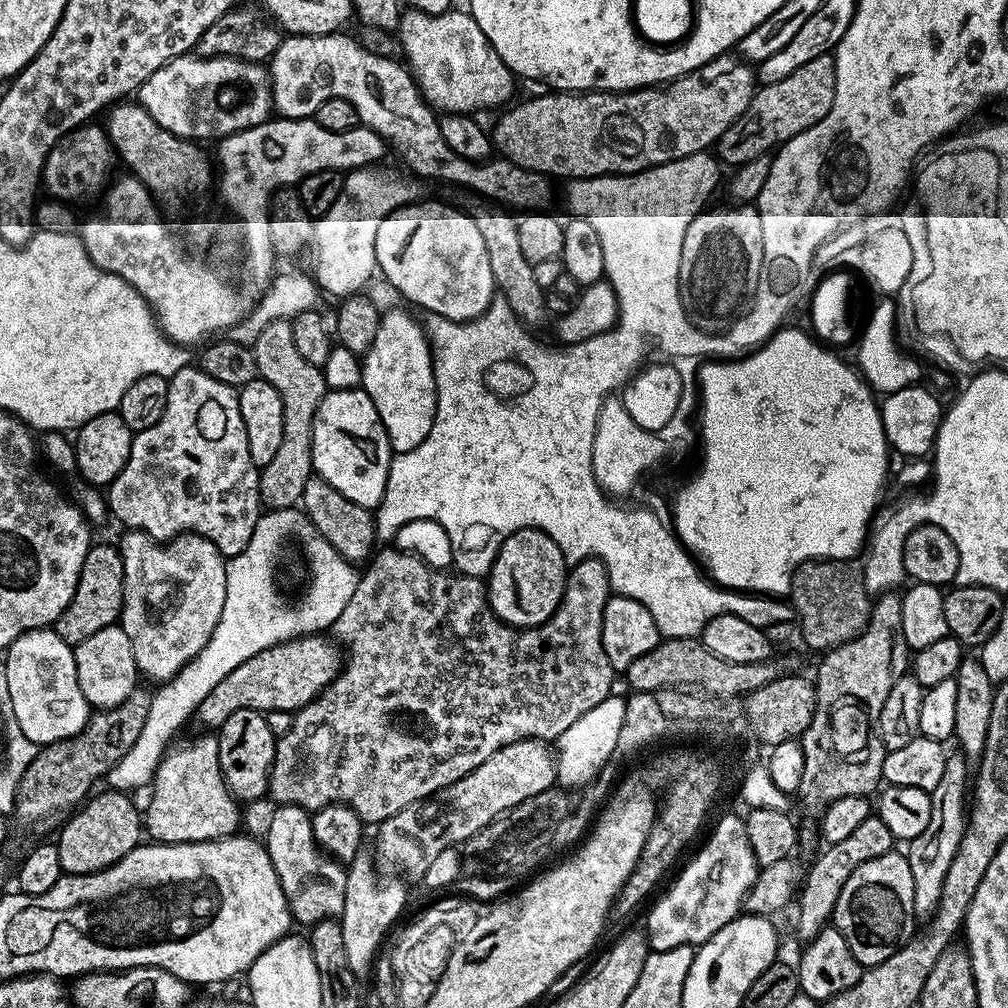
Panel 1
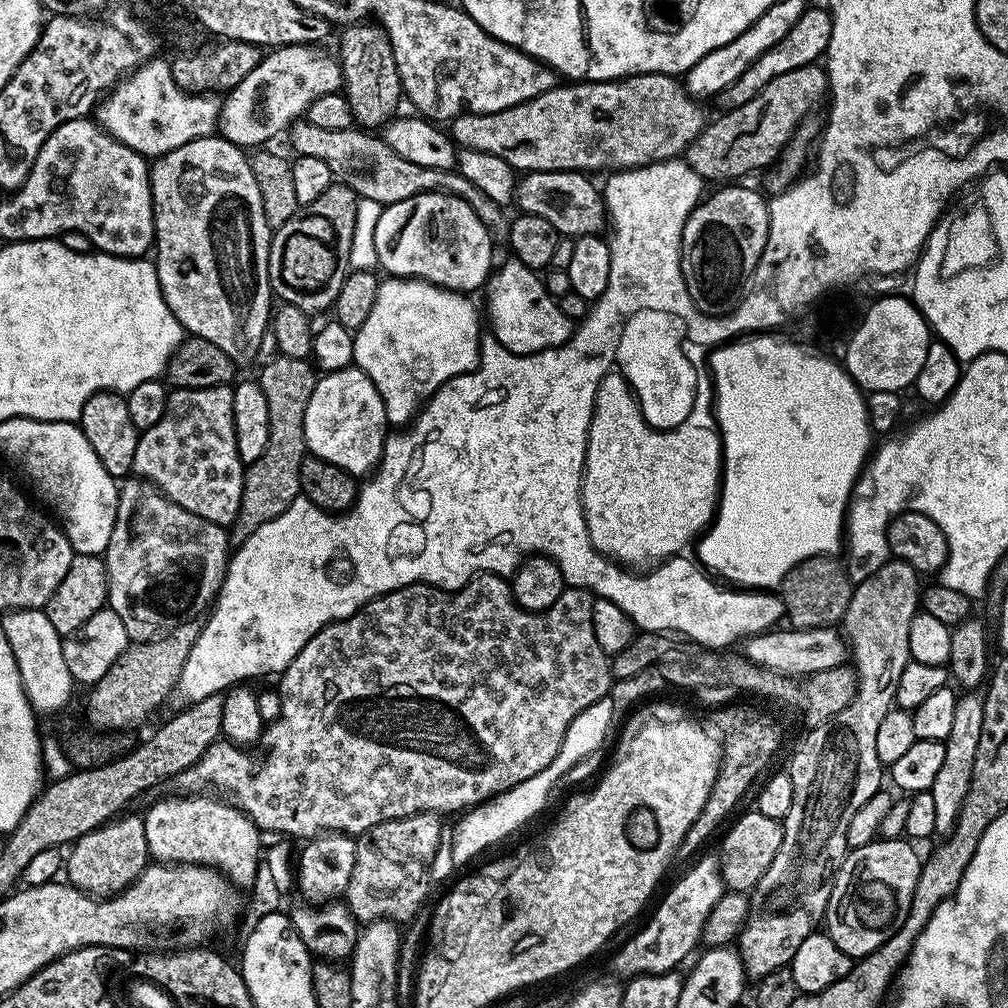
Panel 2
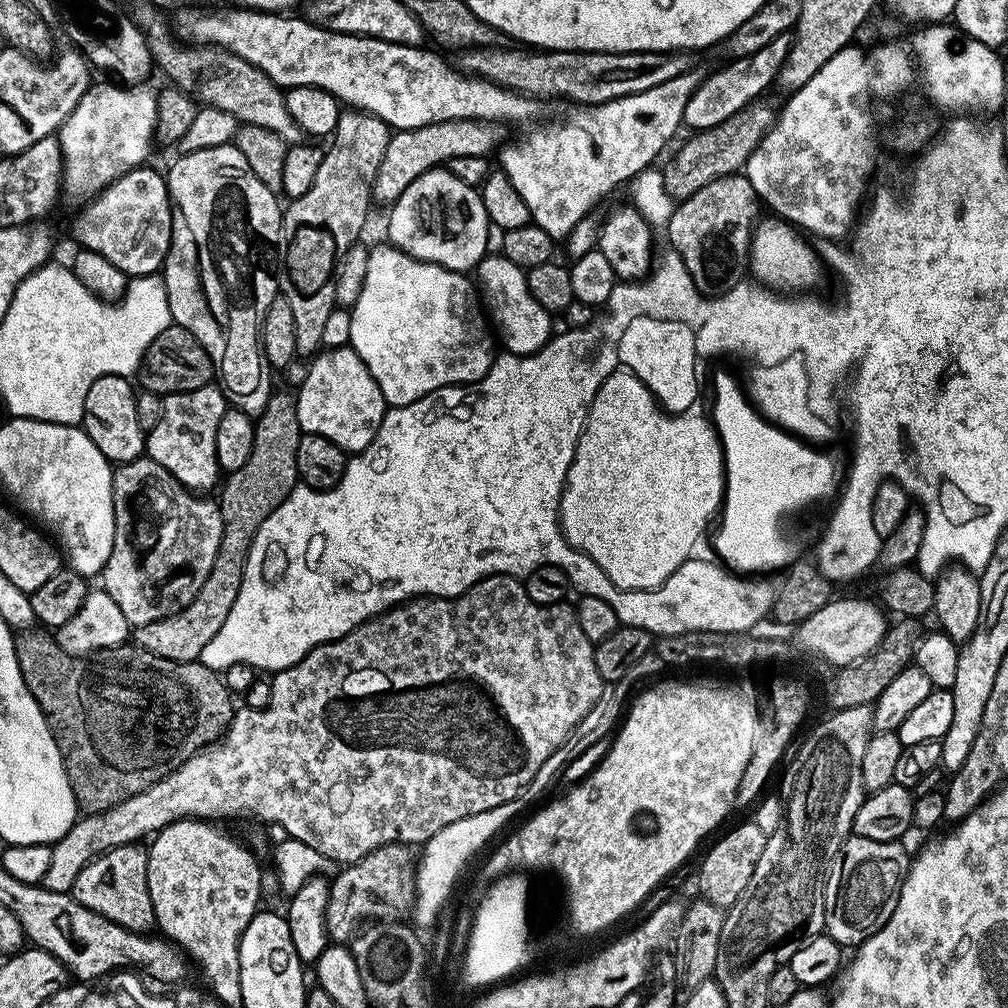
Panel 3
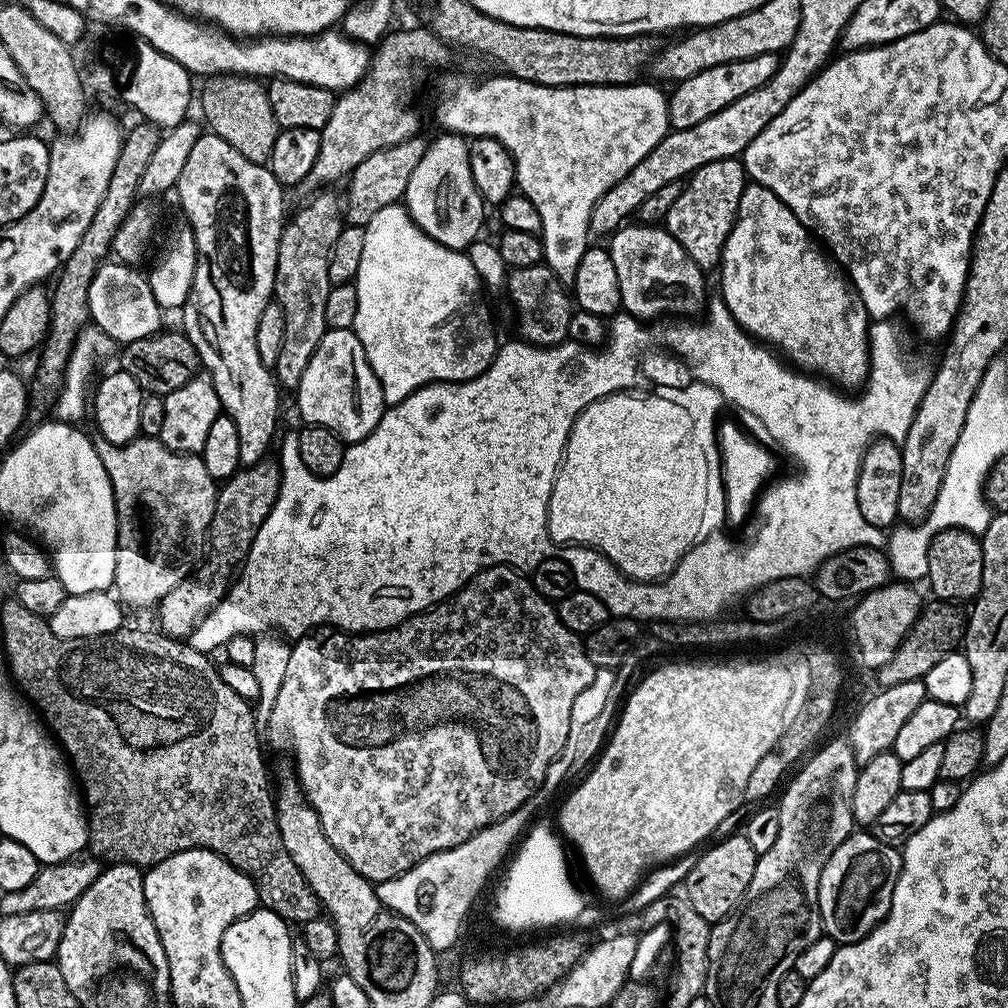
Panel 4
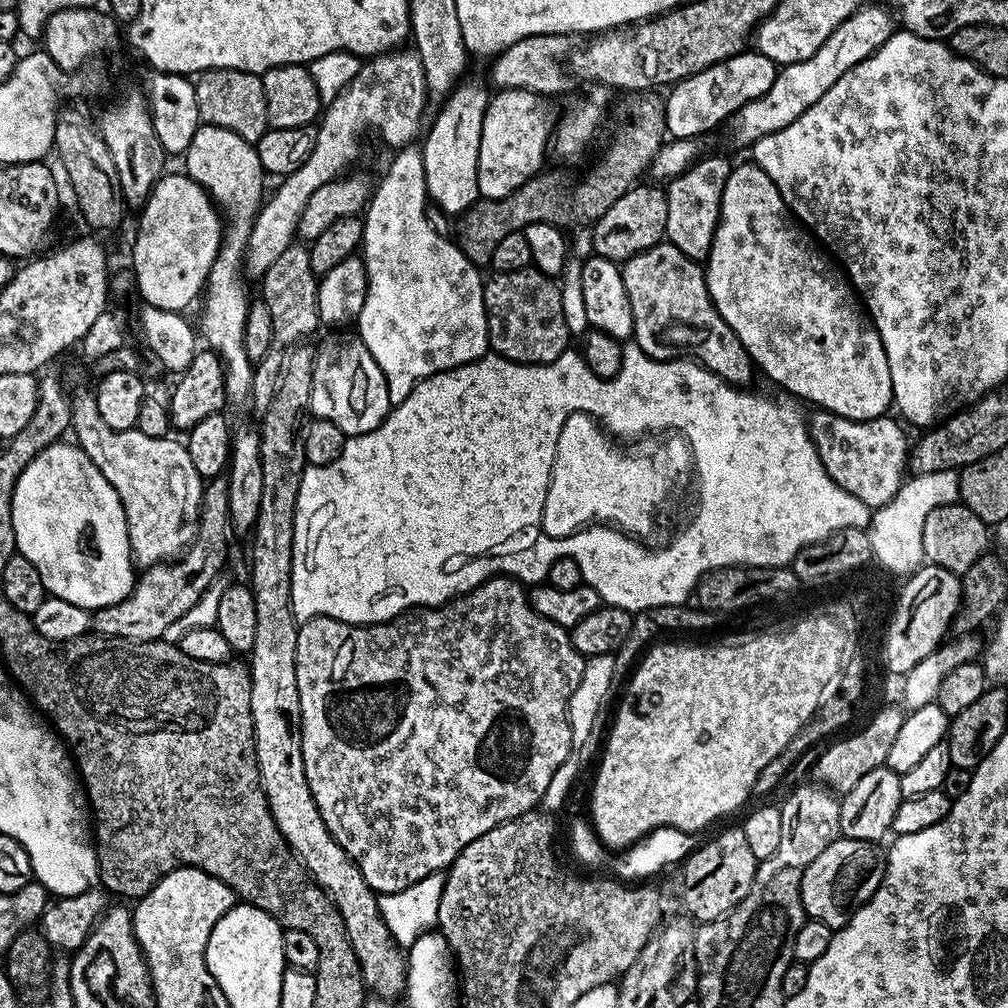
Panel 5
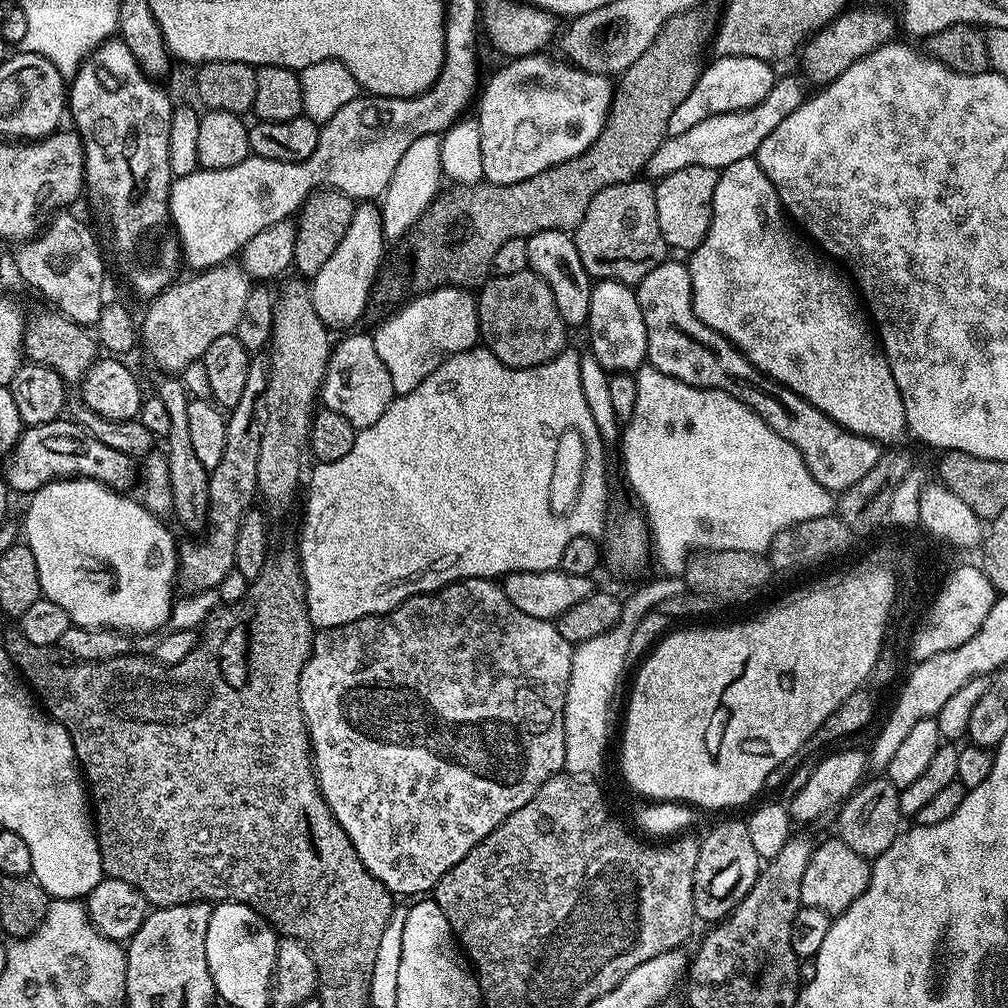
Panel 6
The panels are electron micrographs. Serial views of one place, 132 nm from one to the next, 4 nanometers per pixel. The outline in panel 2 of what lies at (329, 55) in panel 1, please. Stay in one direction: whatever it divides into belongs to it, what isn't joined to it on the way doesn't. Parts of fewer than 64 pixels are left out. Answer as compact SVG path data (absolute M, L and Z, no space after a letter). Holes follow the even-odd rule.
M285 44L282 48L269 51L258 66L254 66L254 70L250 70L250 74L246 74L246 78L242 78L242 82L223 97L219 135L245 150L259 149L280 131L281 135L291 128L307 113L314 101L322 98L322 94L340 92L340 61L335 55L327 56L320 50L307 44ZM525 172L516 182L515 207L520 212L538 214L558 230L561 237L579 238L581 236L595 236L603 233L606 228L606 213L604 198L599 187L592 185L583 172Z

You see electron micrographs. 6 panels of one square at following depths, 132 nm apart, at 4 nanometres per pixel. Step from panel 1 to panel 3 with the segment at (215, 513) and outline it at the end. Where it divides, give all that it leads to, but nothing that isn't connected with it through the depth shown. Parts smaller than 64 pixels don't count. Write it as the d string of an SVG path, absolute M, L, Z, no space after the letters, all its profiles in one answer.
M215 383L163 397L158 426L146 433L147 459L158 462L189 492L211 493L211 488L215 489L222 480L218 454L214 454L214 438L218 435L218 422L222 422L222 414L229 406Z

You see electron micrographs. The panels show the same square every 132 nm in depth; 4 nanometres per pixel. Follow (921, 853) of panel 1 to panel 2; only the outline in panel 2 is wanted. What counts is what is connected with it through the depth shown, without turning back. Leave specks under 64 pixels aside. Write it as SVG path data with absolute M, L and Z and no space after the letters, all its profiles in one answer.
M968 690L957 695L954 706L954 722L950 725L948 739L944 741L946 755L938 770L938 775L934 777L934 786L931 788L934 794L934 826L937 833L947 834L951 832L962 808L962 802L966 798L966 790L970 790L970 778L974 774L974 758L978 754L978 738L982 738L983 713L983 691Z

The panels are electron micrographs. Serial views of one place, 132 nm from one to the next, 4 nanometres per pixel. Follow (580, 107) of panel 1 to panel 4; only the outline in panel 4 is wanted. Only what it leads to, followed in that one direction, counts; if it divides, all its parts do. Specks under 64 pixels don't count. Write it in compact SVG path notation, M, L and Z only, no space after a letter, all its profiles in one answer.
M417 134L406 142L398 142L398 146L378 150L370 154L370 158L362 158L358 166L347 177L348 201L345 199L342 204L342 212L348 224L366 225L378 210L386 210L386 206L398 204L403 201L406 194L406 186L410 182L410 174L422 162L422 154L426 147L426 140L423 135Z

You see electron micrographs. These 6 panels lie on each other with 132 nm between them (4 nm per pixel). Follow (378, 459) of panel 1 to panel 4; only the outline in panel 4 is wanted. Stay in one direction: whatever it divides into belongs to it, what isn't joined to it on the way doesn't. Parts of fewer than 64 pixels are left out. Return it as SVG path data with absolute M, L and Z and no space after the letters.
M329 328L324 333L294 396L305 425L322 426L345 442L365 440L378 426L386 407L382 386L352 328Z

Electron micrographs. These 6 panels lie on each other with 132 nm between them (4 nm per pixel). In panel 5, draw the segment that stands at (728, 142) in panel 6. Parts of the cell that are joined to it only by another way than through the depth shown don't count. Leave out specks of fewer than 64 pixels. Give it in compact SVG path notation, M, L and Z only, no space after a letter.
M871 4L858 9L850 18L846 18L846 22L842 22L842 26L838 26L830 34L830 38L822 42L822 46L818 46L818 54L810 54L806 62L783 65L777 71L774 82L770 90L766 90L766 94L746 102L746 106L739 108L730 117L734 147L747 149L762 138L766 138L766 134L774 134L790 126L794 118L802 118L802 114L806 114L806 110L810 110L810 106L814 106L814 102L818 102L818 98L822 98L822 94L826 94L826 90L830 90L830 86L834 86L834 82L838 82L842 74L858 66L858 62L862 62L867 56L875 54L892 37L893 13L887 7L884 9Z

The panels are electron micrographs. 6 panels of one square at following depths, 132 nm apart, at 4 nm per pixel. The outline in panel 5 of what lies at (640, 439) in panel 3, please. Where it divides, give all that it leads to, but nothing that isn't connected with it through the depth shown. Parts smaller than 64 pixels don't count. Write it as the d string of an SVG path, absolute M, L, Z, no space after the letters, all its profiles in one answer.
M571 412L566 418L566 422L562 422L562 430L558 434L558 442L554 450L554 462L552 463L552 473L548 479L548 489L546 490L546 502L542 506L542 530L550 538L560 540L563 536L572 536L575 532L587 529L589 526L611 526L619 528L622 532L627 532L633 538L648 538L652 531L656 528L656 519L660 516L660 511L679 494L680 488L684 488L690 484L690 477L693 475L692 467L692 447L687 440L679 434L669 435L669 440L664 440L657 446L653 452L644 452L639 456L636 452L627 452L623 443L617 442L609 433L605 432L603 427L597 421L593 420L587 412Z

